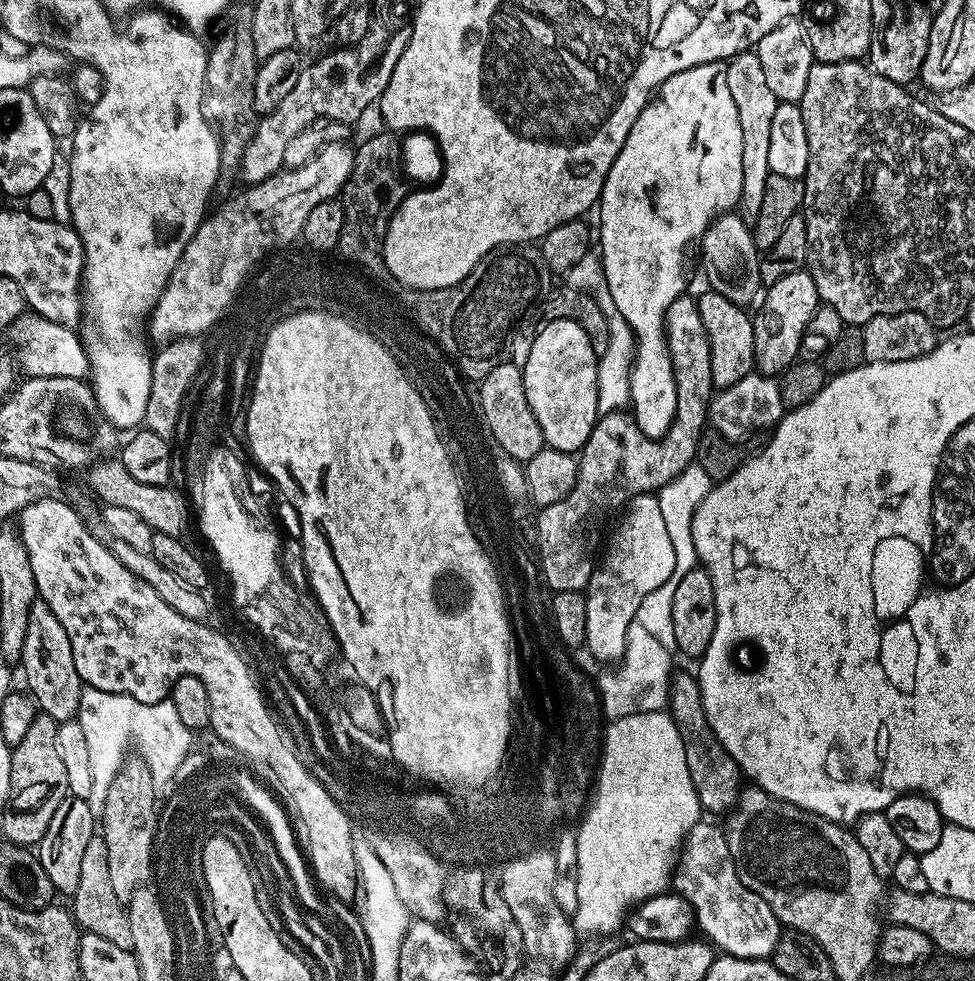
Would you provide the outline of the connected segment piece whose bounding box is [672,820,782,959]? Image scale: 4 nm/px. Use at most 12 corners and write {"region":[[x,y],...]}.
{"region":[[699,820],[673,889],[717,949],[767,959],[782,925],[737,872],[724,828]]}

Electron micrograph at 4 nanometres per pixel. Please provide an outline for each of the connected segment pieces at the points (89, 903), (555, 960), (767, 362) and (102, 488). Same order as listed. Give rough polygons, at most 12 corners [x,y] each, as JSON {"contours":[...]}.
{"contours":[[[93,834],[70,911],[84,932],[133,951],[137,933]],[[555,858],[507,861],[498,887],[529,957],[568,964],[578,933],[554,898]],[[812,273],[767,285],[751,317],[754,368],[776,378],[800,356],[822,301]],[[119,458],[87,469],[101,505],[123,506],[179,537],[190,508],[172,486],[138,482]]]}

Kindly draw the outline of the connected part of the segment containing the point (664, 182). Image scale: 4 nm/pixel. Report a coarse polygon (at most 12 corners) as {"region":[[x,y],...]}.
{"region":[[723,63],[676,72],[604,179],[598,251],[636,337],[630,410],[678,406],[664,315],[742,194]]}

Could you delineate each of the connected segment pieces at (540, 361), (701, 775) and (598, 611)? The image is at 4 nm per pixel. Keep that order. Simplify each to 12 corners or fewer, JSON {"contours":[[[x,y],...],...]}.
{"contours":[[[549,320],[523,367],[545,445],[576,454],[598,419],[598,357]],[[693,673],[669,679],[690,782],[705,813],[727,813],[742,773],[710,730]],[[660,497],[619,517],[586,589],[584,644],[624,655],[643,600],[674,574]]]}

